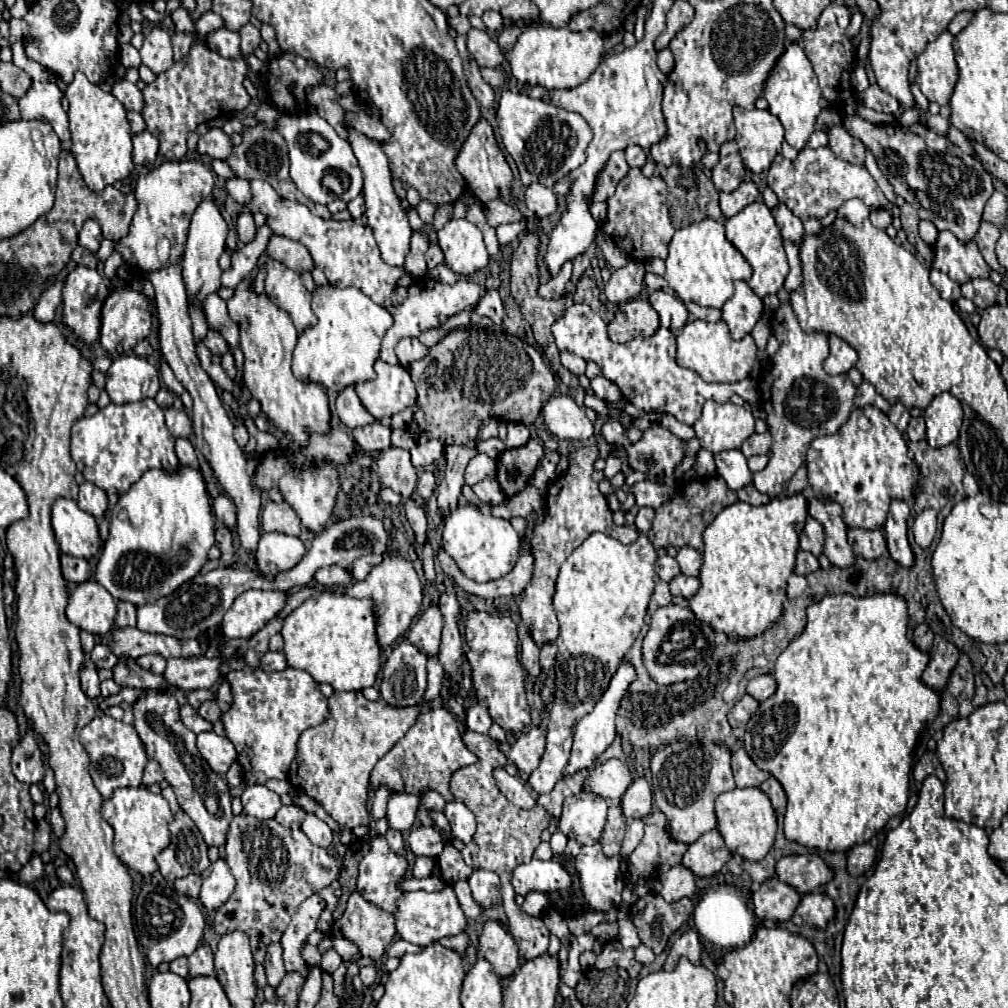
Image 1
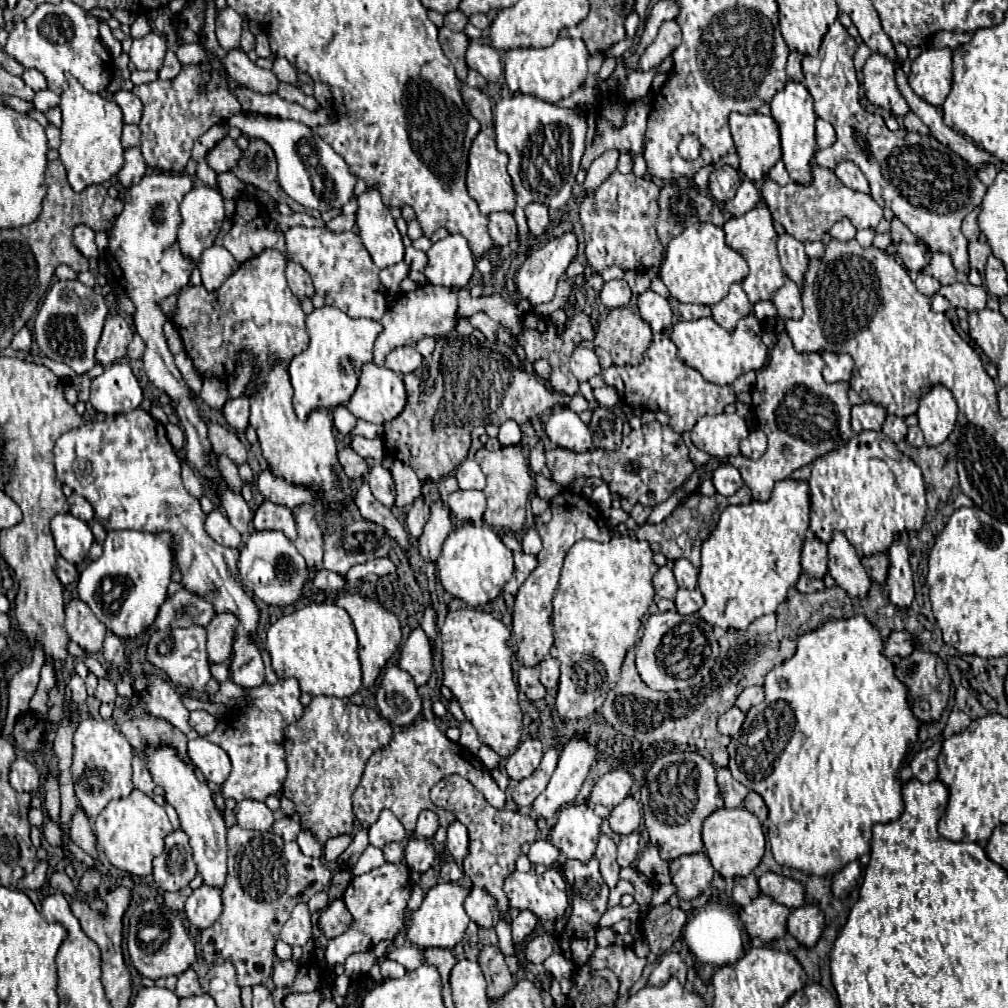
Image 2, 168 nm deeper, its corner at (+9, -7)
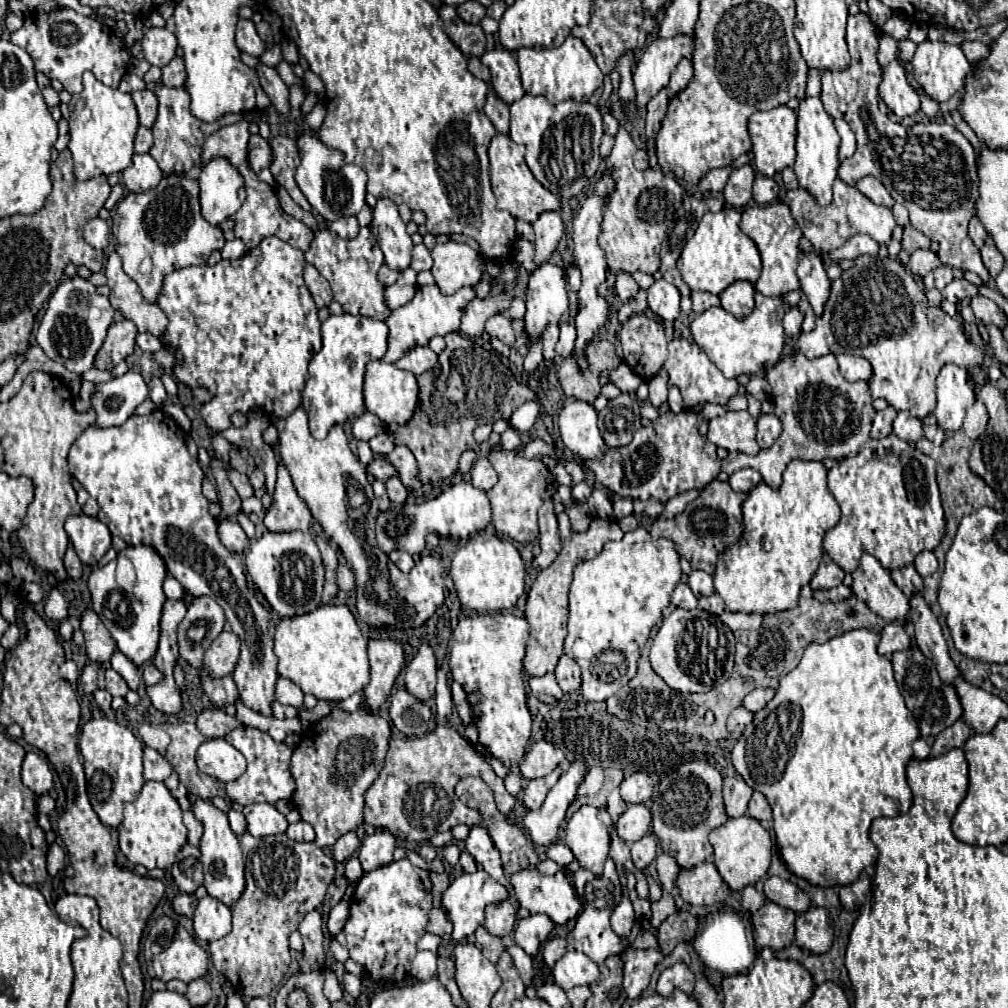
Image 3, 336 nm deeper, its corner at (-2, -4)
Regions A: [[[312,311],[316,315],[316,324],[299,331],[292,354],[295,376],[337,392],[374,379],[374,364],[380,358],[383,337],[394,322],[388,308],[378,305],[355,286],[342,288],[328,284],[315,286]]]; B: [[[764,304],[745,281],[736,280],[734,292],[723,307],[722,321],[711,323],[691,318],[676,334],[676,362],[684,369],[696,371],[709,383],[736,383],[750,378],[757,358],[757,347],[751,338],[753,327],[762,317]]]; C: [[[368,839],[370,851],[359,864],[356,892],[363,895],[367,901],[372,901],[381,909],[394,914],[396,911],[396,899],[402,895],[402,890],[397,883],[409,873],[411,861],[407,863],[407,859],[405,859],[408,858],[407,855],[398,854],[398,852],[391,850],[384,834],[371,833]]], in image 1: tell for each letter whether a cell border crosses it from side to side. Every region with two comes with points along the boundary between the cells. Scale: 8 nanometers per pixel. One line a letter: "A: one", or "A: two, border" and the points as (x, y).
A: one
B: two, border (722, 319), (734, 339), (740, 339), (750, 334)
C: one

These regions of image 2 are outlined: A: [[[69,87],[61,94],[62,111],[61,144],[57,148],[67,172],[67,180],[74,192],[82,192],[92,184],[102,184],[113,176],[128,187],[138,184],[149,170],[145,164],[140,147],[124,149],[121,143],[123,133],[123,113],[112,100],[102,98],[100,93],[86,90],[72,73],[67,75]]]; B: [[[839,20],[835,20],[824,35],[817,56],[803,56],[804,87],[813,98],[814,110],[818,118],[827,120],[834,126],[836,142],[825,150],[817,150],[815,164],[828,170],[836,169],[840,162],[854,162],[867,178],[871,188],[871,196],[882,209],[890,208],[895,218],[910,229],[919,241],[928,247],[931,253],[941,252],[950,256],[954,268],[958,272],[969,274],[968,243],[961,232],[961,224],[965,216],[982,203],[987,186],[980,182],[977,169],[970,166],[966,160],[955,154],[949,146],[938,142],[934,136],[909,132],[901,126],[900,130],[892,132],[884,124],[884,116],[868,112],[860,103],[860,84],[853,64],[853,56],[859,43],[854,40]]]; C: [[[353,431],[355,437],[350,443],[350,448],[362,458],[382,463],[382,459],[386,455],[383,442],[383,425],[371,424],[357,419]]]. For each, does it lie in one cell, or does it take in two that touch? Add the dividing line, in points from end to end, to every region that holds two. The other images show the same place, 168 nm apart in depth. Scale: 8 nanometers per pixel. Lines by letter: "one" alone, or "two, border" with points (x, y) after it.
A: two, border (125, 149), (122, 154), (123, 164), (116, 173), (116, 176)
B: one
C: two, border (355, 435), (363, 435), (369, 438), (382, 437)

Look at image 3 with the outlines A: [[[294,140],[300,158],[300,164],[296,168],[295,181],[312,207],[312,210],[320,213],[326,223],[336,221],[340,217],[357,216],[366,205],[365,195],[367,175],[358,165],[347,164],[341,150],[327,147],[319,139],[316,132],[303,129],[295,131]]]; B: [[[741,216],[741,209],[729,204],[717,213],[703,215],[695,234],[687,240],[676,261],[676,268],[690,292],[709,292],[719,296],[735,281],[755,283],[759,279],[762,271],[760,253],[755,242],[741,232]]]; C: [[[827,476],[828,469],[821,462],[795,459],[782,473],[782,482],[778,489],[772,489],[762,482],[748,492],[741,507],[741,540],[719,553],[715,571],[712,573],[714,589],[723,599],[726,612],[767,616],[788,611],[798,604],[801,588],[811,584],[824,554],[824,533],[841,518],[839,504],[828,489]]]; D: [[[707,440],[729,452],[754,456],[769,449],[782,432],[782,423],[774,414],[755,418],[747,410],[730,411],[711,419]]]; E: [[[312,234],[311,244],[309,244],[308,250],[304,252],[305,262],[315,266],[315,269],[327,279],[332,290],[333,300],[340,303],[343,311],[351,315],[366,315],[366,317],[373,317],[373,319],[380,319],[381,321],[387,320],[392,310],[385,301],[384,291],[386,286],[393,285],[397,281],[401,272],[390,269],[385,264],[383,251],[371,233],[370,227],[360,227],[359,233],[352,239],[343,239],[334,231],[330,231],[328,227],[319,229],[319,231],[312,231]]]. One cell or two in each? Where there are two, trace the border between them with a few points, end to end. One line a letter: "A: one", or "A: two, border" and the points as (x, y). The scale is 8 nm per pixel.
A: one
B: one
C: one
D: two, border (757, 418), (755, 423), (755, 440), (760, 449)
E: two, border (384, 263), (377, 271), (377, 278), (385, 286)

